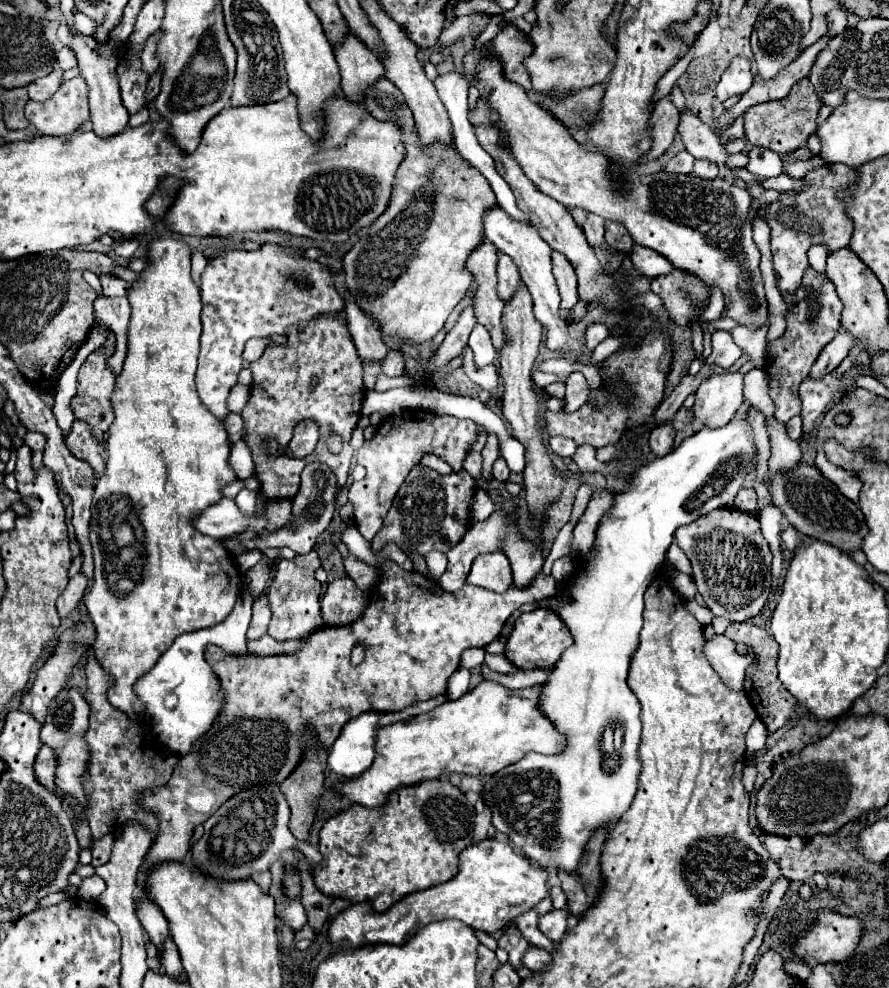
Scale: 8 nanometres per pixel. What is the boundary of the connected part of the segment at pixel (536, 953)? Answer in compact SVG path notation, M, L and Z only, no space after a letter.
M530 948L528 956L524 956L524 966L530 968L532 972L544 972L550 962L552 962L552 956L538 948Z

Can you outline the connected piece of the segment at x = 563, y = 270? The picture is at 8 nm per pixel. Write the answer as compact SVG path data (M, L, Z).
M552 252L552 274L556 278L560 296L562 296L562 312L568 312L578 302L578 290L576 290L576 274L572 264L568 264L568 258L560 252Z

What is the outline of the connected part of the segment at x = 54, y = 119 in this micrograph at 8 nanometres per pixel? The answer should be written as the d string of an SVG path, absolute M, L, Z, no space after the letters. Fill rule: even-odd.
M82 76L66 80L60 90L46 102L28 102L26 118L30 124L48 136L74 134L90 120L88 86Z

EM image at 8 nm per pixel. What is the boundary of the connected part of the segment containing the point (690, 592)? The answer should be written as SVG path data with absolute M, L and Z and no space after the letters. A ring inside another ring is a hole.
M676 572L676 576L672 578L672 584L676 584L676 590L680 592L680 596L684 596L684 600L694 600L694 596L696 596L696 584L694 584L692 576Z

